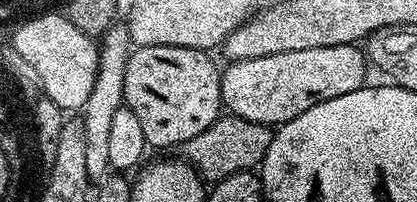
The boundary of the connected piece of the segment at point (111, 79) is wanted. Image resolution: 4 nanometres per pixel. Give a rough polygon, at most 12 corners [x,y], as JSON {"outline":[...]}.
{"outline":[[115,24],[80,114],[91,181],[110,170],[108,133],[124,98],[131,42]]}

